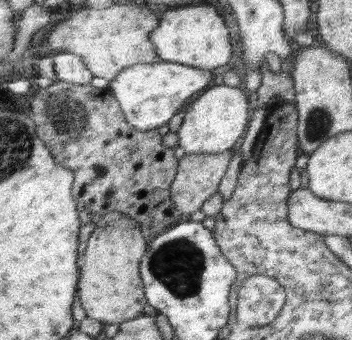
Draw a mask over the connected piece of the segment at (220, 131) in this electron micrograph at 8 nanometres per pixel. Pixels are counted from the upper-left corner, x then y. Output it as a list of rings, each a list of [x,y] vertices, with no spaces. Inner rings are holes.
[[[219,81],[195,101],[192,101],[186,109],[186,115],[177,132],[179,147],[182,147],[186,154],[214,154],[231,151],[231,147],[235,145],[239,135],[245,133],[247,123],[249,123],[249,101],[247,101],[245,93],[239,87],[227,87],[226,84]]]

